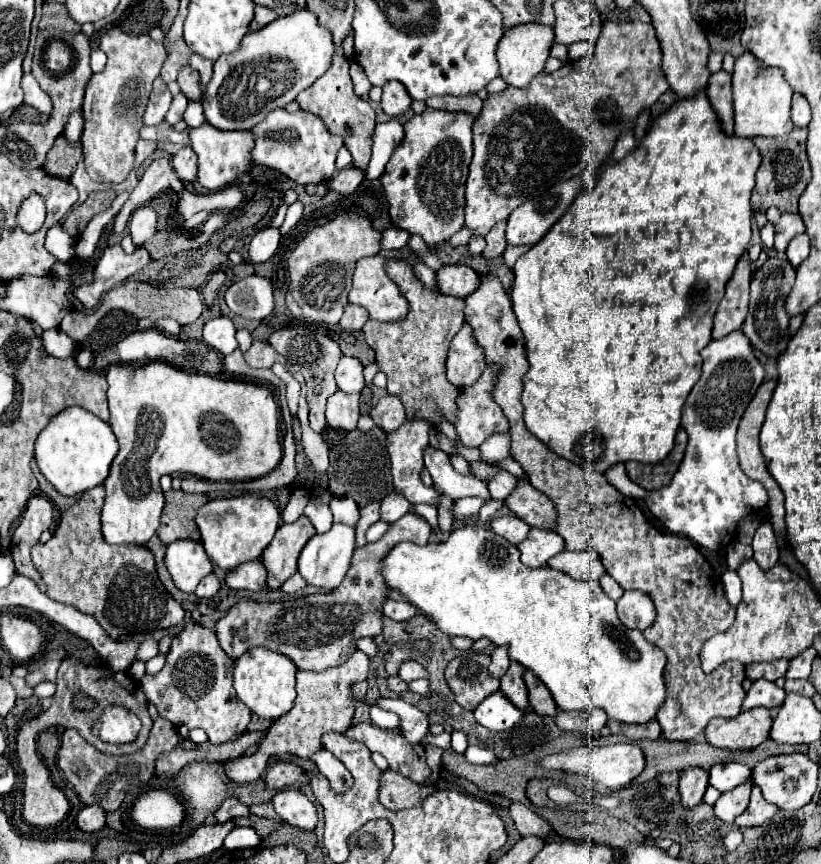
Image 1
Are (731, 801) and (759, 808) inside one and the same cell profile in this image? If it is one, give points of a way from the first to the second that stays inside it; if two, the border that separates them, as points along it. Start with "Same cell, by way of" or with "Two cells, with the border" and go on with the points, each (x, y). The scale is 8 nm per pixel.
Two cells, with the border (733, 826), (734, 820), (738, 816), (740, 816), (740, 814), (746, 812), (746, 810), (748, 809), (753, 785)

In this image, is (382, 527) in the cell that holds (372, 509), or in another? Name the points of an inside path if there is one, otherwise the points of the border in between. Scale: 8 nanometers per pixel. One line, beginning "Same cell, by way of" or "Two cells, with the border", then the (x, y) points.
Two cells, with the border (368, 543), (366, 540), (366, 532), (368, 531), (368, 528), (370, 528), (370, 526), (374, 524), (374, 522), (378, 522), (378, 520), (380, 520)

